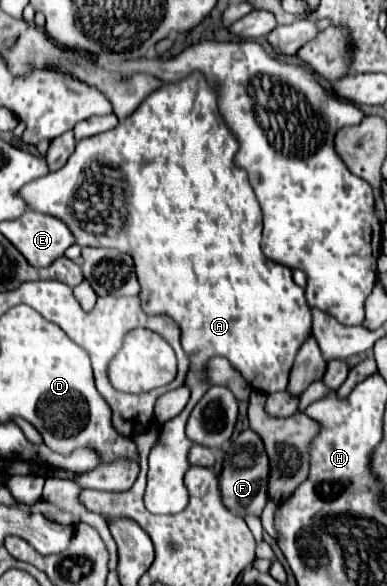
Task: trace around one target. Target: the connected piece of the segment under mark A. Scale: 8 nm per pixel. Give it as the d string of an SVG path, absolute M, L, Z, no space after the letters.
M194 72L178 84L164 84L152 92L138 110L116 128L80 140L74 154L60 170L32 180L22 188L22 192L18 192L22 200L30 204L30 210L38 210L66 222L78 246L116 248L132 256L140 282L142 312L148 316L166 314L182 332L182 348L190 356L190 372L184 384L192 394L186 408L162 424L158 440L150 450L148 492L144 496L144 504L152 514L178 514L188 504L184 474L190 468L188 450L192 448L192 442L186 438L184 426L192 408L210 388L206 382L206 364L210 358L226 358L256 392L282 392L286 390L288 374L300 346L312 334L312 312L306 304L304 290L292 282L292 270L268 260L260 250L262 210L252 192L246 170L232 162L236 152L238 142L218 112L214 90L206 84L200 72Z

